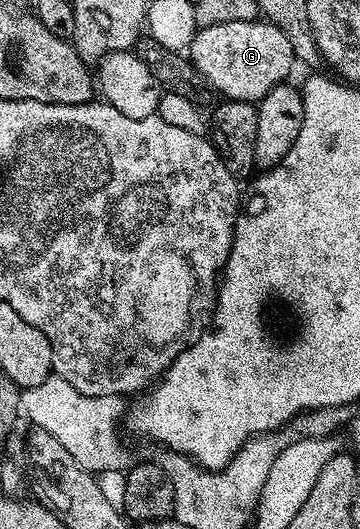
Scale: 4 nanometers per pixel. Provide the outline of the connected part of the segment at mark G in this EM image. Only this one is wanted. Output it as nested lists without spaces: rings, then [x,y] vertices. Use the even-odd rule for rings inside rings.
[[[267,20],[200,26],[190,47],[190,61],[203,81],[205,78],[218,93],[224,94],[220,96],[253,104],[259,103],[270,88],[281,85],[294,65],[290,40]]]

